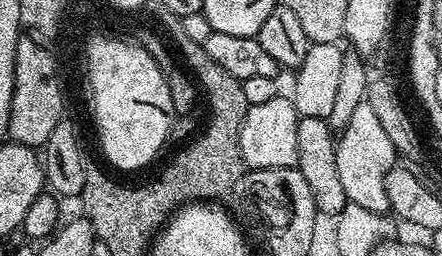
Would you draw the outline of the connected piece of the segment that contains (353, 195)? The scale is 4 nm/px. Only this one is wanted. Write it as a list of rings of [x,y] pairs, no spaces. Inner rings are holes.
[[[368,103],[356,107],[352,119],[348,119],[348,123],[336,137],[336,171],[340,175],[341,185],[344,186],[344,195],[347,202],[356,207],[364,207],[365,210],[373,213],[389,214],[390,203],[388,201],[388,191],[386,190],[386,176],[388,171],[394,169],[395,164],[396,150],[394,144],[392,139],[388,139],[388,134],[384,131],[383,124],[376,116],[376,111],[372,111],[372,107]]]

